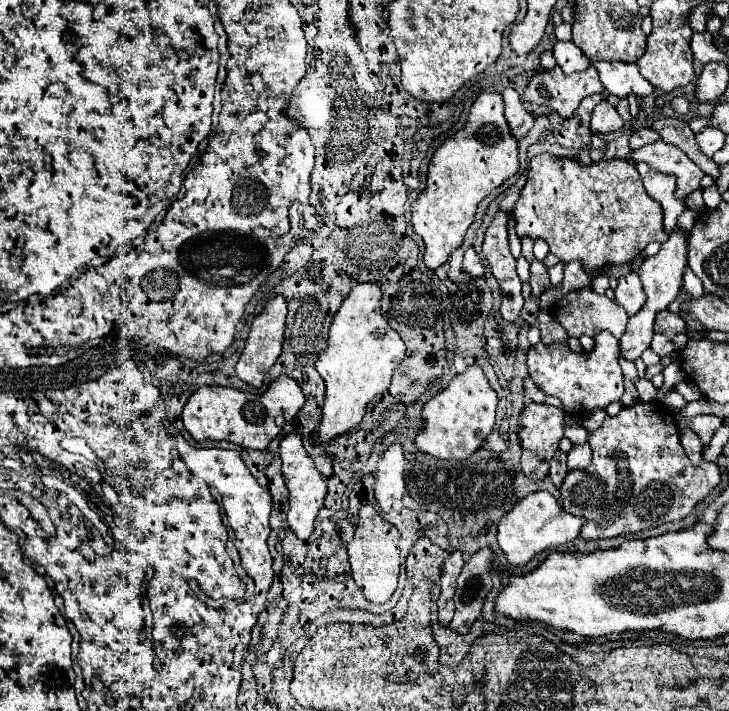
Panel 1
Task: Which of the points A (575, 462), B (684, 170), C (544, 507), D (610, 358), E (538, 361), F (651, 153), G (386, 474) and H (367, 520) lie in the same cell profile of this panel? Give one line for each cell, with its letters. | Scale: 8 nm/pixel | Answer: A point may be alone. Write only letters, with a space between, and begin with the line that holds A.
A
B F
C
D E
G
H

